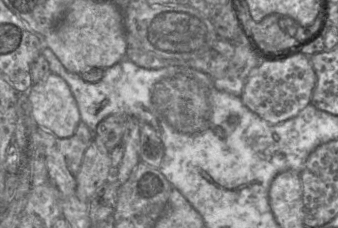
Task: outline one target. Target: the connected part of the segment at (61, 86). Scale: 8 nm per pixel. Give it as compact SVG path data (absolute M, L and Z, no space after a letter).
M51 73L44 80L34 83L27 92L30 111L36 124L59 138L71 137L81 122L77 102L70 87L60 76Z

